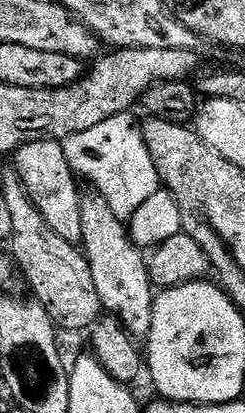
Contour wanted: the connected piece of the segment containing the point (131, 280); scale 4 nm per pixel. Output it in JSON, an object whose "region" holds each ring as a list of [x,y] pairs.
{"region":[[[106,201],[84,204],[81,211],[83,219],[83,240],[81,248],[87,255],[87,262],[93,271],[93,283],[97,283],[97,295],[101,295],[104,310],[117,317],[127,332],[136,339],[146,338],[153,327],[153,307],[157,290],[151,284],[147,270],[149,261],[144,250],[131,238],[124,218],[119,217]]]}

